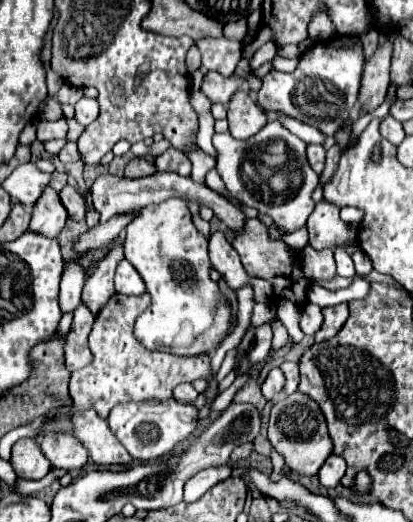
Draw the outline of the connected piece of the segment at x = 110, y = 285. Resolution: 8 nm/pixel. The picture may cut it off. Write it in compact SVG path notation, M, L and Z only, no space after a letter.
M116 244L114 248L110 248L108 256L98 264L98 268L94 270L94 274L90 278L86 278L86 284L84 284L84 290L82 290L82 302L88 306L88 310L94 316L100 312L100 308L104 308L104 304L116 292L112 278L114 278L116 264L122 258L124 258L122 246Z

